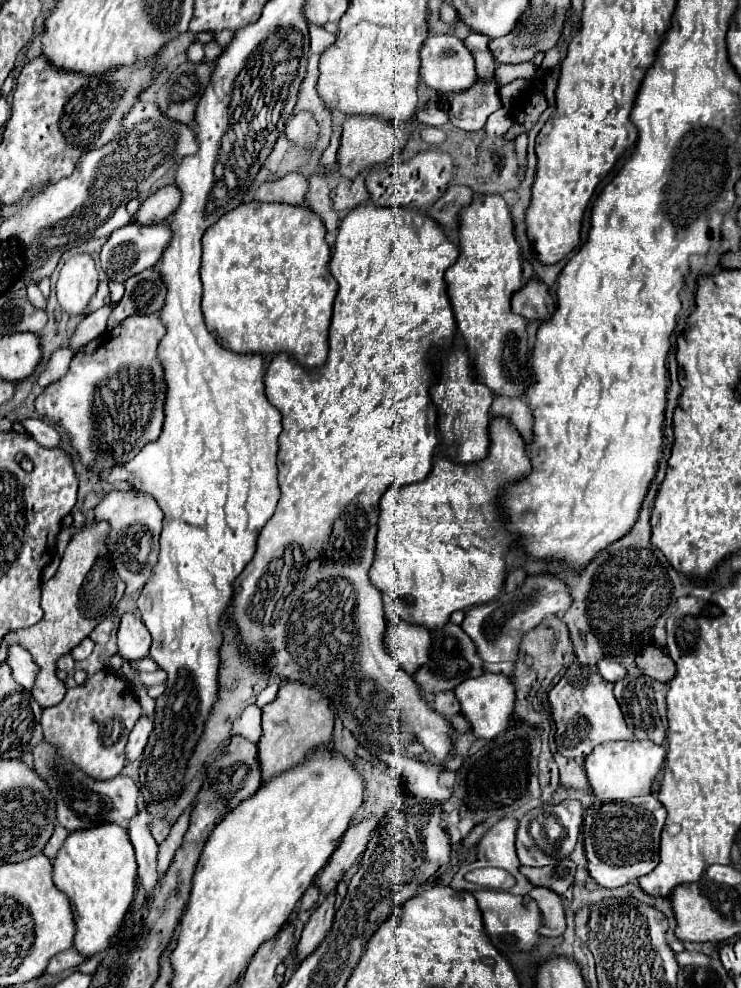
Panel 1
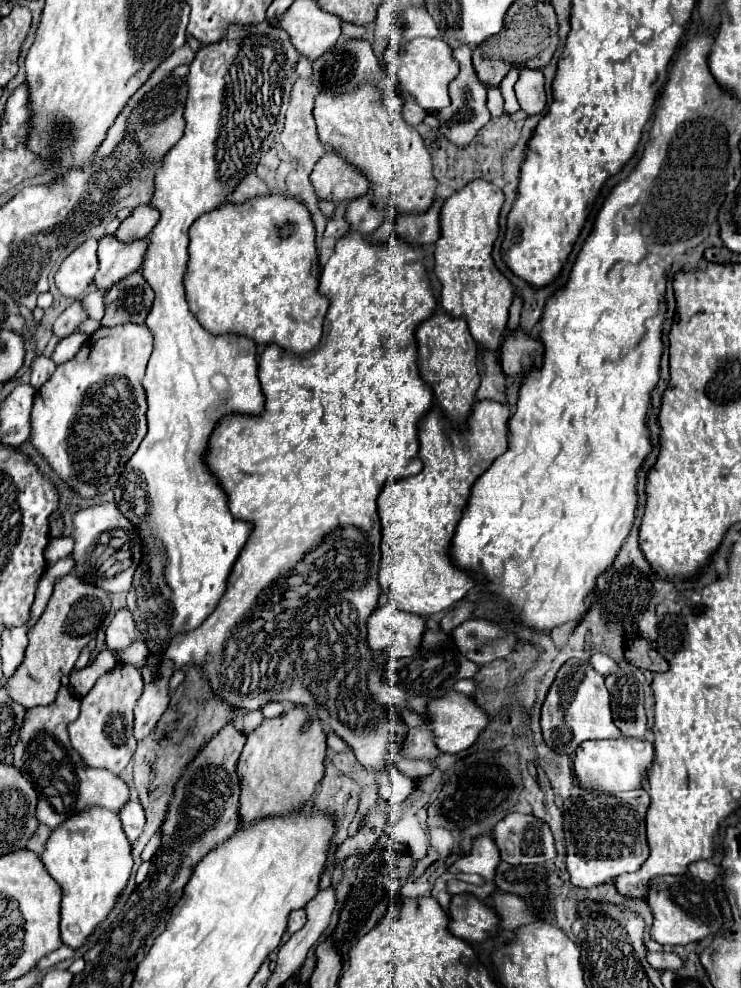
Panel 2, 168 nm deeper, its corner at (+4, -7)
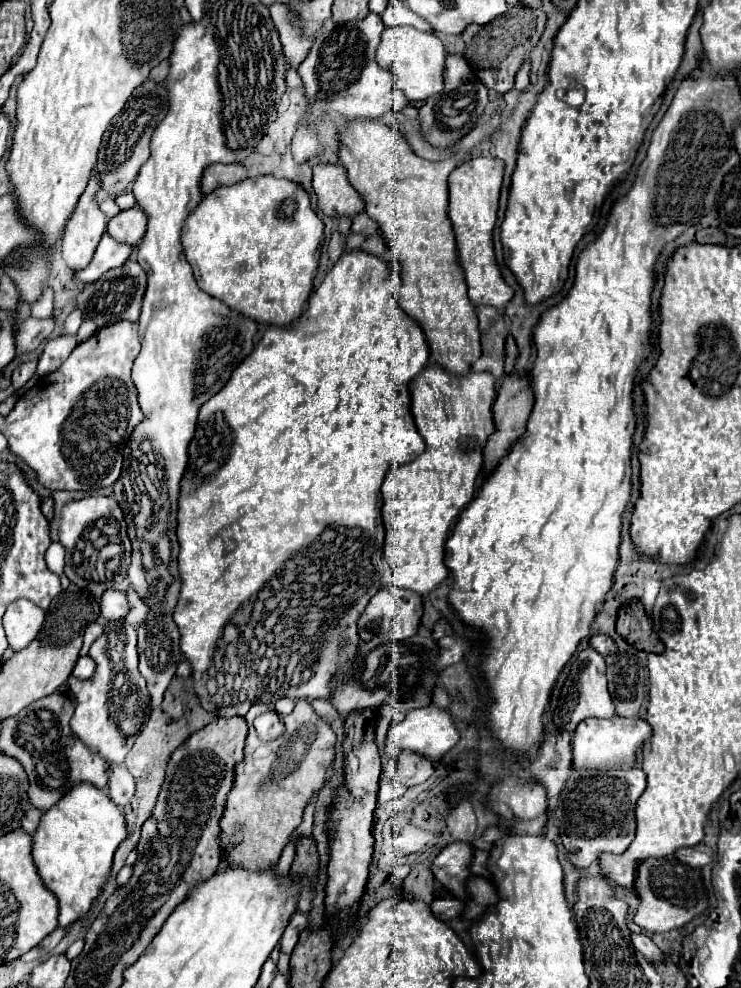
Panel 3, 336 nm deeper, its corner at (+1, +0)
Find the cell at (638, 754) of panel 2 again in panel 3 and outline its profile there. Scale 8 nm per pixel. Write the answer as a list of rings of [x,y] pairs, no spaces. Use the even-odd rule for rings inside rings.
[[[613,715],[611,719],[597,719],[589,717],[581,721],[573,733],[573,767],[575,769],[615,769],[615,767],[633,767],[637,759],[637,751],[643,747],[643,743],[651,737],[651,727],[647,721],[635,717],[635,719],[623,719],[619,715]]]

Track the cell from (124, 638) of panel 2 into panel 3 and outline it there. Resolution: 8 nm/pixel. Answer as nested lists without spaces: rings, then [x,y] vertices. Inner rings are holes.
[[[109,589],[109,591],[103,593],[103,597],[99,601],[99,607],[101,607],[101,615],[107,621],[121,621],[127,615],[127,611],[129,611],[127,595],[123,591]]]

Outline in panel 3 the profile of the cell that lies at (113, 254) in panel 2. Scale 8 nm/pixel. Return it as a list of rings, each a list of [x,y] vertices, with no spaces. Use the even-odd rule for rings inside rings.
[[[105,233],[101,243],[99,243],[99,247],[97,247],[97,251],[95,251],[95,255],[93,255],[93,261],[83,271],[77,271],[75,279],[83,281],[83,283],[93,283],[95,279],[99,279],[109,269],[121,267],[129,259],[133,249],[135,247],[125,245],[125,243],[117,243],[115,239],[111,239]]]

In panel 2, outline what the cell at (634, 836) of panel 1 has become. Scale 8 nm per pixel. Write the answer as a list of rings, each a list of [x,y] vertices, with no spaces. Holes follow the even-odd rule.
[[[644,788],[620,792],[620,794],[600,794],[594,790],[580,790],[576,796],[564,802],[564,838],[566,838],[566,868],[574,886],[592,888],[606,882],[614,882],[620,874],[636,872],[648,858],[646,840],[646,812],[648,812],[648,792]]]

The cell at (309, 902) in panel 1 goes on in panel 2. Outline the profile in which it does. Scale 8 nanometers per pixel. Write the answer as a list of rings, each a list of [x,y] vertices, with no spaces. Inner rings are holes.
[[[296,910],[290,914],[290,924],[288,924],[288,932],[294,934],[296,930],[300,930],[306,922],[306,912],[304,910]]]

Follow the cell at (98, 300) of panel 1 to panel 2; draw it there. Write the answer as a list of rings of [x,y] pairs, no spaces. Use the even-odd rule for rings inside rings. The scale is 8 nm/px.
[[[80,300],[72,302],[72,304],[60,314],[60,318],[54,322],[54,332],[56,332],[56,336],[58,336],[58,338],[66,338],[66,336],[72,334],[86,318],[88,318],[88,314],[86,314],[82,302],[80,302]]]

